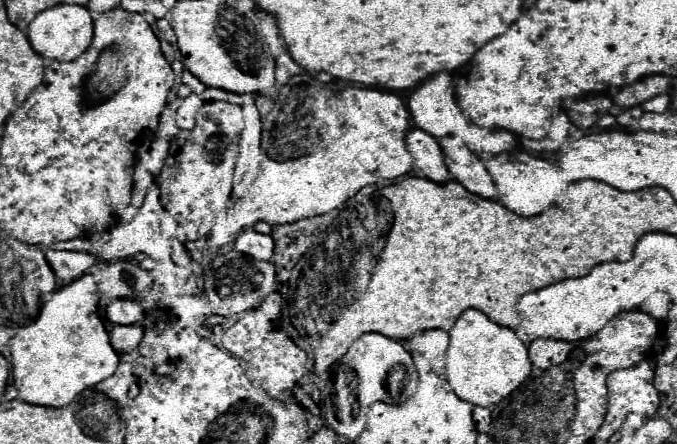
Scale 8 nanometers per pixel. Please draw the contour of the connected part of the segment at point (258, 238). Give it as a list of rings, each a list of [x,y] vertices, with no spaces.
[[[248,229],[238,235],[238,239],[234,241],[234,249],[238,253],[254,257],[256,261],[268,261],[274,251],[274,241],[270,235],[262,235],[254,229]]]

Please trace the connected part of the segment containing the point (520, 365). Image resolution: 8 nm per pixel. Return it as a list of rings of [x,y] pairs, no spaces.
[[[466,309],[448,331],[446,383],[460,399],[472,405],[496,405],[530,375],[530,369],[532,363],[528,359],[526,343],[520,341],[512,329],[490,321],[478,309]]]

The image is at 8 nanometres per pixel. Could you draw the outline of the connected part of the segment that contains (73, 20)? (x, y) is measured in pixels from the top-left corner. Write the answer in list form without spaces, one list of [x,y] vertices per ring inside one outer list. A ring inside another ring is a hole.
[[[56,5],[42,11],[28,25],[28,41],[36,53],[46,59],[56,61],[74,61],[78,59],[92,41],[92,17],[88,7],[82,5]]]

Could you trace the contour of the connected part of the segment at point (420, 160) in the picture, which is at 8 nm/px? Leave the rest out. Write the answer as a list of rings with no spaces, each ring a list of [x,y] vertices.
[[[410,129],[406,135],[406,149],[412,157],[414,167],[422,171],[424,179],[440,185],[450,181],[450,171],[444,163],[442,147],[432,135],[420,129]]]

